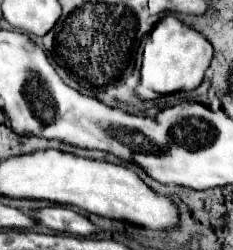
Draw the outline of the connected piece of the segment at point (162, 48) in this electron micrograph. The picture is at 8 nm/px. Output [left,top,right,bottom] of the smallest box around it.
[134,16,212,100]

